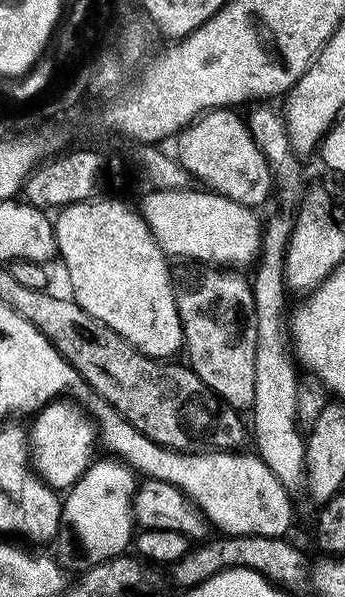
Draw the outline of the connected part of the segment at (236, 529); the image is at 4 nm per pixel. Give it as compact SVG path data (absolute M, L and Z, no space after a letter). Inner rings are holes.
M93 399L91 415L94 417L95 427L98 429L98 440L104 444L104 452L115 459L124 461L135 473L150 480L170 482L182 494L186 494L188 501L204 515L205 520L217 533L230 536L284 536L287 528L292 524L292 500L290 492L284 488L279 478L271 472L266 462L258 455L248 450L189 450L180 452L176 448L167 448L134 430L126 418L122 418L102 399Z

